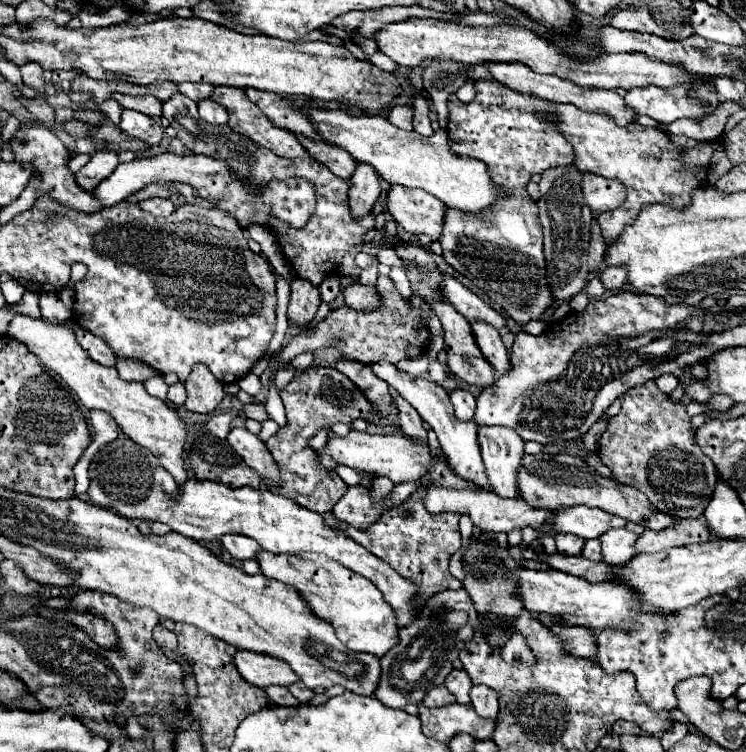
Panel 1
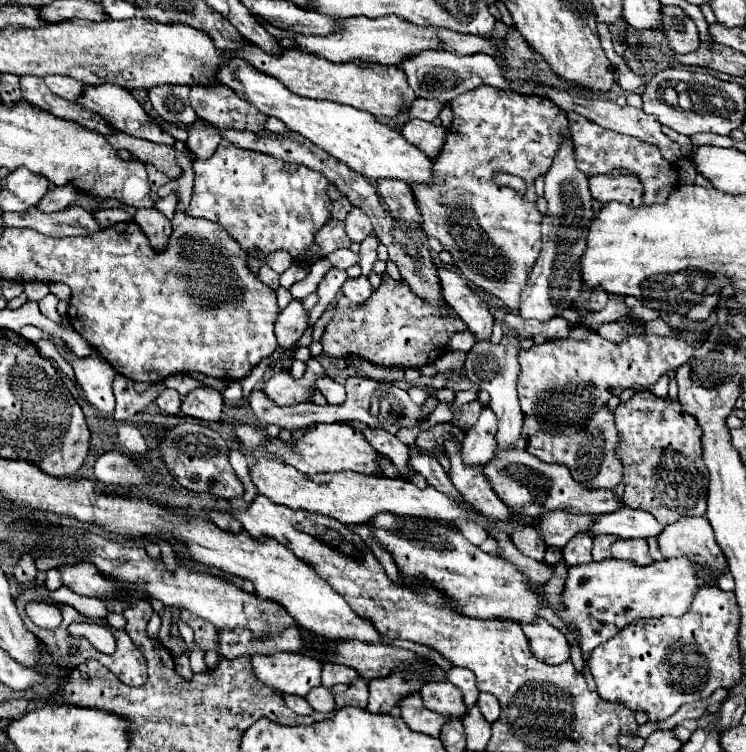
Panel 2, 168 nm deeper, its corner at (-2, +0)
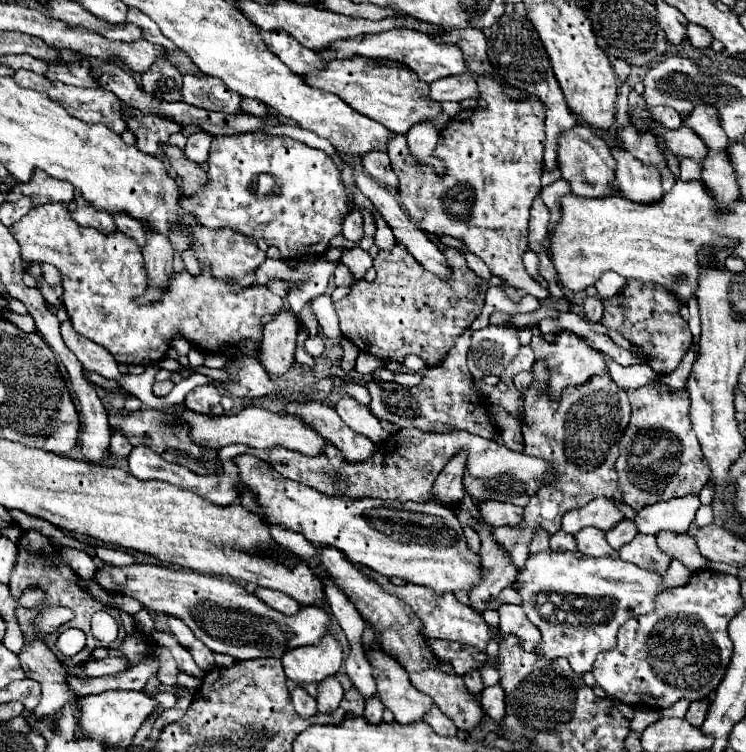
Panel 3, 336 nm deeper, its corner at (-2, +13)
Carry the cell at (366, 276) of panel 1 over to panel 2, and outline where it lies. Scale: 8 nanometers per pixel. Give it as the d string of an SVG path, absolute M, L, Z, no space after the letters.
M367 237L365 241L361 241L361 249L359 249L359 267L363 271L365 277L371 275L373 263L377 261L377 245L379 241L375 237Z

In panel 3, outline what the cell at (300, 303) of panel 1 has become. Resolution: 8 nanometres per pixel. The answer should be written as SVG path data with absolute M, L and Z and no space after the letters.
M289 310L281 312L273 322L269 322L263 328L259 358L267 374L271 374L271 378L283 376L293 364L297 332L299 332L299 322Z

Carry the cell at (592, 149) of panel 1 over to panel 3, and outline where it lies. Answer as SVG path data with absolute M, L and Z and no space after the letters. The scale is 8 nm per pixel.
M633 126L615 130L615 134L619 134L623 138L623 144L627 148L627 152L631 152L635 158L639 158L643 164L647 166L655 166L661 172L661 182L663 182L663 190L671 190L671 186L675 184L675 176L669 172L669 168L663 162L663 154L657 148L655 136L653 134L639 134Z

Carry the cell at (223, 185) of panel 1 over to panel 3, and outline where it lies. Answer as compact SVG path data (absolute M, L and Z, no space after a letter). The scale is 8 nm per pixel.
M245 132L237 136L213 136L209 148L209 184L195 196L183 198L183 208L199 218L207 228L233 228L255 240L265 238L267 244L281 250L283 260L299 256L321 256L329 248L329 240L341 234L341 222L347 212L337 166L331 156L321 150L309 148L287 136L269 136L265 132Z

